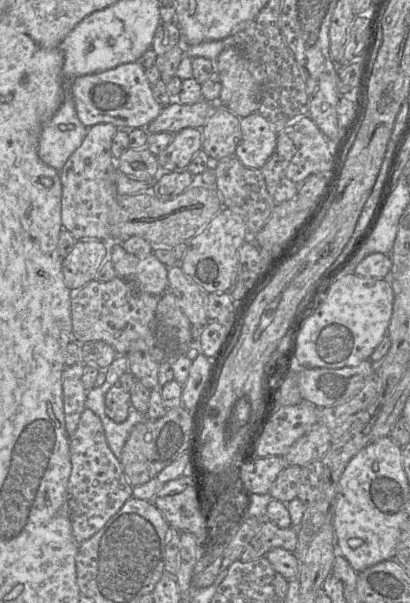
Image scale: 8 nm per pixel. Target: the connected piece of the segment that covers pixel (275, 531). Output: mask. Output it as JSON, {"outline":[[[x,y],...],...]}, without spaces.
{"outline":[[[266,520],[243,551],[239,561],[248,562],[264,557],[268,551],[274,548],[283,548],[294,553],[298,545],[295,528],[281,529]]]}

